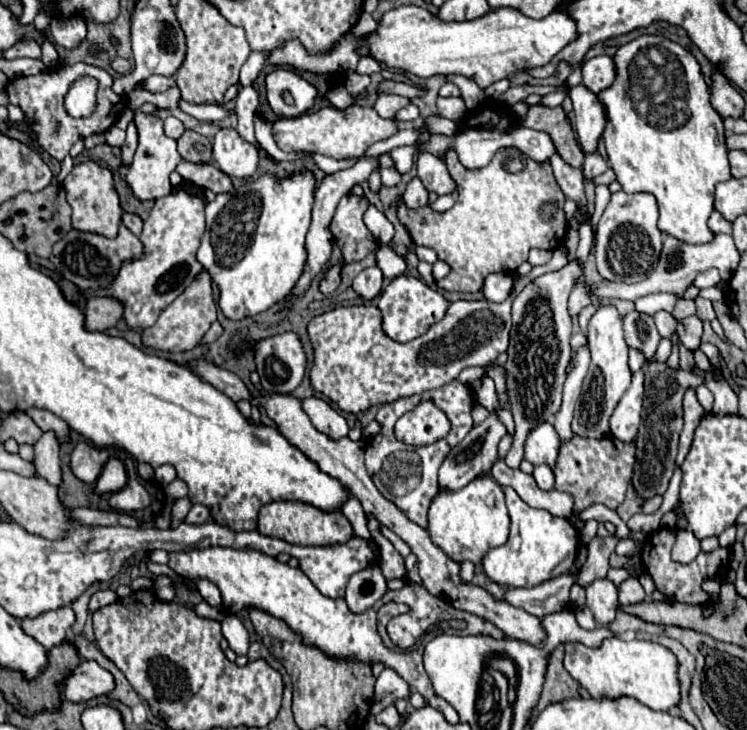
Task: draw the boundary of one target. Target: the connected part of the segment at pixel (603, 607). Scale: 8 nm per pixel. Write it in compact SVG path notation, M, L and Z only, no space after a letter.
M593 580L587 588L587 606L599 624L609 624L617 612L617 586L611 580Z

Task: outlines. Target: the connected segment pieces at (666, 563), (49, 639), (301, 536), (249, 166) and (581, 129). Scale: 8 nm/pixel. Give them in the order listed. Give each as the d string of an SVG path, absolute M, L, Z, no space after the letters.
M660 526L657 532L649 534L647 540L641 546L641 558L643 566L649 572L653 582L659 586L661 592L677 596L679 602L685 604L701 604L709 598L709 594L703 590L705 580L723 580L729 570L729 548L717 548L713 552L701 552L691 564L677 564L671 559L671 551L675 543L676 530Z
M61 606L59 610L43 612L35 618L19 618L23 632L35 638L45 648L53 648L61 644L73 622L75 622L75 614L69 606Z
M279 500L269 502L259 510L259 526L257 530L265 536L275 536L291 544L305 546L327 546L347 542L353 536L353 528L349 520L341 514L341 510L321 510L317 506L299 502L299 500Z
M221 128L213 138L213 162L231 178L249 178L257 170L259 150L243 142L235 128Z
M583 84L573 88L571 100L575 110L575 132L577 132L581 150L583 154L593 154L597 152L597 144L607 124L603 104Z

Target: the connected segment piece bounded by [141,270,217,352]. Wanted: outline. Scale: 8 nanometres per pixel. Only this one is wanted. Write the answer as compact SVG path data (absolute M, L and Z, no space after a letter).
M201 270L199 278L195 278L195 282L191 282L189 288L179 298L175 298L175 302L171 302L171 306L167 306L161 312L159 320L151 328L143 330L141 342L147 348L155 348L155 350L163 350L163 352L185 352L199 344L199 340L209 330L213 320L217 320L217 306L213 300L211 276L207 274L207 270Z

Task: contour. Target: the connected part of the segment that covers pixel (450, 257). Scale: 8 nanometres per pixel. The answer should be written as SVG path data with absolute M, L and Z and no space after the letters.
M503 148L497 150L493 160L481 170L467 170L461 166L455 150L447 150L445 164L449 168L451 178L457 184L457 202L447 212L435 212L431 206L423 206L421 210L409 210L403 202L397 202L397 218L409 230L415 246L433 248L439 260L449 262L451 272L437 282L441 290L457 290L457 292L479 292L481 282L491 272L515 272L525 260L531 248L553 250L563 244L567 232L567 220L563 214L563 190L553 178L551 166L537 164L527 158L519 148Z

